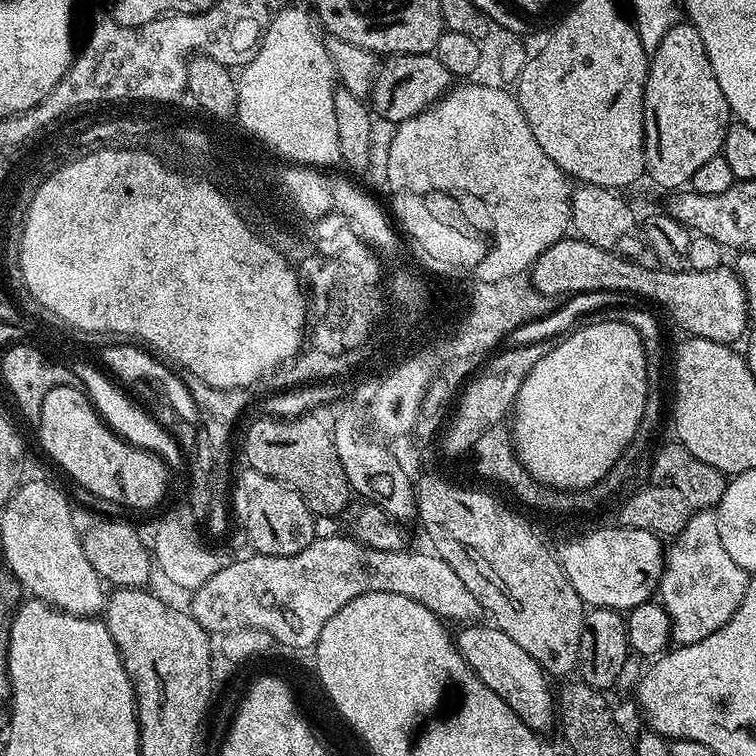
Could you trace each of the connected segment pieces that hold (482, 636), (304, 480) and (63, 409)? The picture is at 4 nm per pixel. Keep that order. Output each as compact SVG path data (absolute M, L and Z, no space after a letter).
M488 622L469 623L455 633L456 649L464 660L476 671L476 676L482 678L498 698L502 698L522 718L522 722L537 734L544 734L557 715L557 705L554 703L554 688L548 685L549 677L538 661L522 650L513 638L502 629Z
M305 414L291 419L261 418L254 421L252 428L260 433L249 434L244 444L244 456L251 471L266 474L293 488L312 513L329 512L336 516L347 506L350 489L346 471L335 449L333 429L324 428L323 422L316 416Z
M58 386L42 398L42 410L38 427L40 427L40 444L44 452L73 480L83 491L97 496L99 500L108 501L109 505L121 504L124 508L152 508L164 496L168 488L170 468L156 454L142 448L136 448L123 437L116 435L105 424L105 419L98 413L89 399L87 391L80 392L79 387Z

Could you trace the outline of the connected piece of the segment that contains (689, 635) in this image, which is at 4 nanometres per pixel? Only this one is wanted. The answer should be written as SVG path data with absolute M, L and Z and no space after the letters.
M715 511L694 513L688 525L667 545L664 572L660 575L658 600L668 611L672 640L677 645L693 644L726 626L744 600L748 578L749 573L726 554L718 538Z

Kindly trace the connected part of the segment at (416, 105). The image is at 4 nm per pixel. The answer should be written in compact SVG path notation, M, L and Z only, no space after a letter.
M392 54L385 60L388 61L385 64L383 61L376 70L370 93L370 108L379 119L388 120L391 124L401 124L403 120L414 118L422 110L442 99L445 92L453 87L454 77L450 70L446 70L446 66L442 66L442 62L438 62L434 54Z

